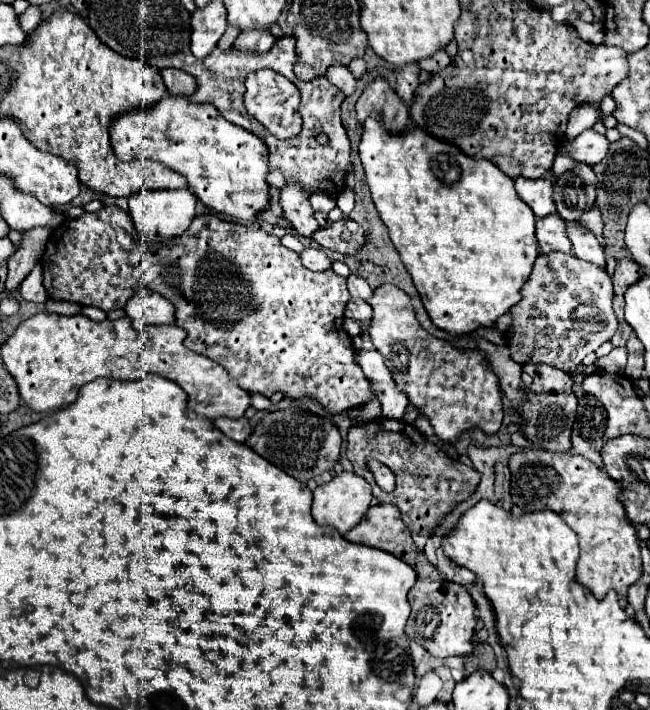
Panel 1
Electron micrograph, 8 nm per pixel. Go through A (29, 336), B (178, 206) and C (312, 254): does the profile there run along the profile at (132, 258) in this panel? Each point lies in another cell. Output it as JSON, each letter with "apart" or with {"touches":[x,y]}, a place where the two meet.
{"A":{"touches":[211,359]},"B":{"touches":[136,235]},"C":{"touches":[309,268]}}

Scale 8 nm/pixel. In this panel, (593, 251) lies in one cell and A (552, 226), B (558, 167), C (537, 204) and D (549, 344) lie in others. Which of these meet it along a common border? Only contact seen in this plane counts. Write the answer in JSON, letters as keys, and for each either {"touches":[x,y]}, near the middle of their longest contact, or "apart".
{"A":{"touches":[567,238]},"B":"apart","C":"apart","D":{"touches":[587,261]}}

